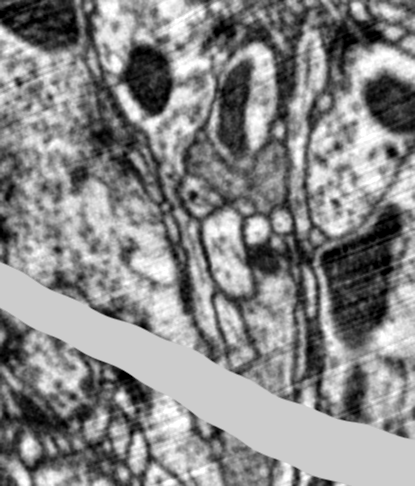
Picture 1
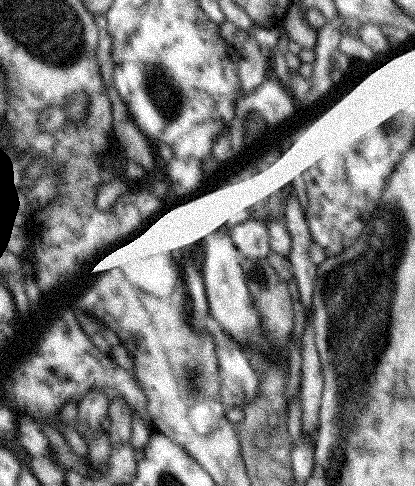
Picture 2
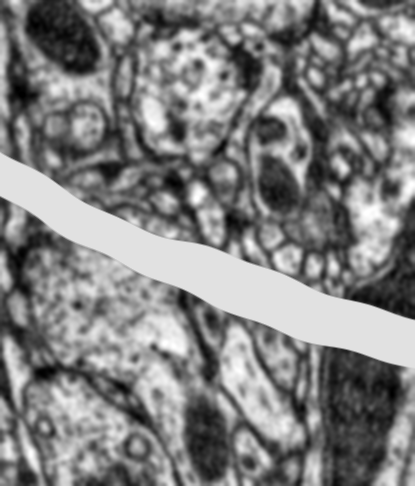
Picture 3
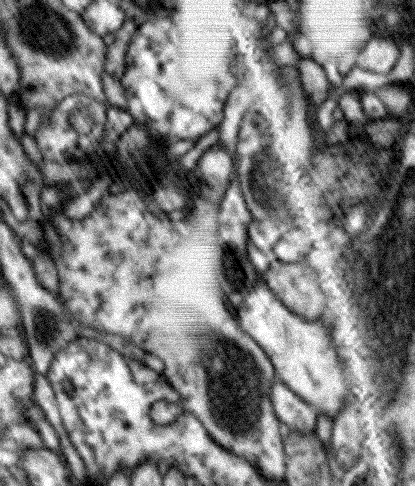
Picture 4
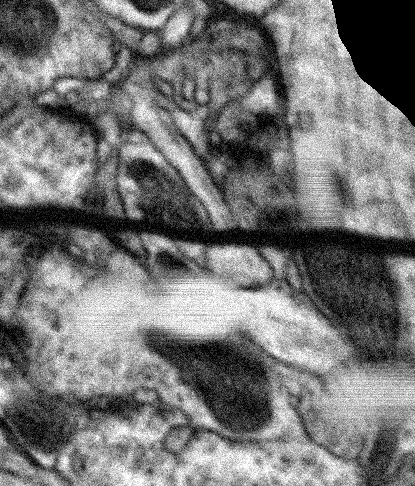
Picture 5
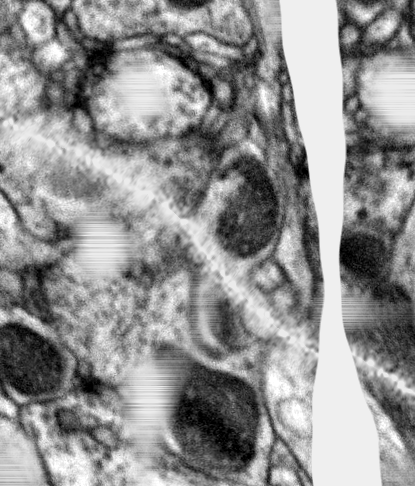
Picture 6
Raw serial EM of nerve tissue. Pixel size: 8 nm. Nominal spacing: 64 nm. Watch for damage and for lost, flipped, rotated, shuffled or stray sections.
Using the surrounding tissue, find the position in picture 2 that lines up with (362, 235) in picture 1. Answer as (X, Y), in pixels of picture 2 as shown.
(361, 252)

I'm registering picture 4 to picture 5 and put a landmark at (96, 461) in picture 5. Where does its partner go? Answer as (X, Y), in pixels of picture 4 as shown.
(86, 388)

